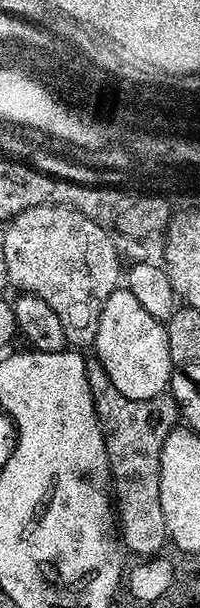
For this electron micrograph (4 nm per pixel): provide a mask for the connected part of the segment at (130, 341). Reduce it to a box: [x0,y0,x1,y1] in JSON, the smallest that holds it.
[93,286,171,400]

